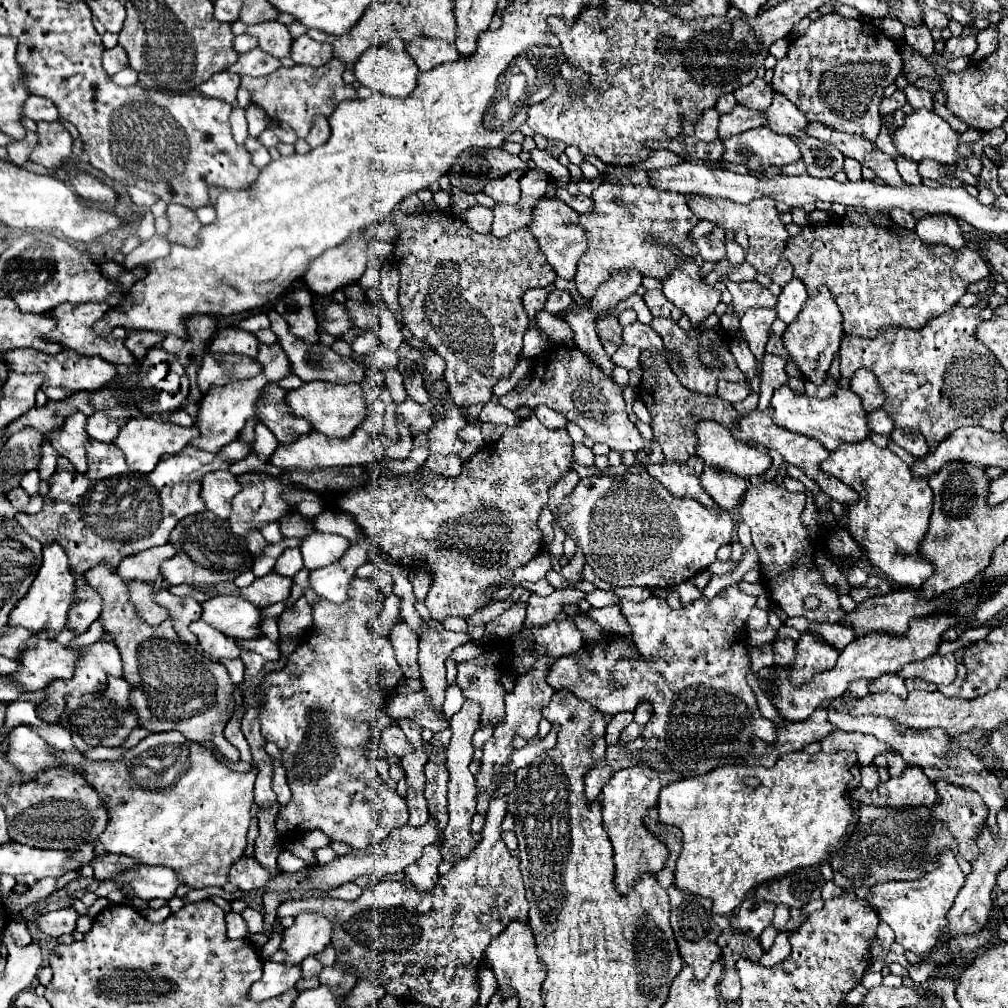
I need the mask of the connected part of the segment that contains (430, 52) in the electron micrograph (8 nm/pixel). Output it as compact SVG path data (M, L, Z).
M425 36L415 38L413 42L407 42L405 52L413 58L413 62L421 72L427 72L445 62L453 62L459 56L455 44L445 44L443 40L425 38Z

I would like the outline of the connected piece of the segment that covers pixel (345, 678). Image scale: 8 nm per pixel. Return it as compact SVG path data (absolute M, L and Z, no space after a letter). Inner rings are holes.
M353 578L349 588L347 588L347 600L343 604L333 604L325 598L321 598L315 606L313 606L313 634L309 636L309 640L303 640L297 650L293 654L287 656L287 664L283 670L279 672L271 672L269 676L265 676L263 684L261 684L261 736L267 742L275 742L277 748L281 750L281 762L287 770L287 784L291 788L291 800L289 804L281 806L279 816L285 818L289 830L297 830L297 832L309 832L309 830L323 830L325 834L329 834L333 840L339 842L347 842L351 848L365 848L369 846L373 840L385 840L385 836L389 834L391 828L395 828L397 824L407 824L407 806L403 802L403 798L397 794L396 790L382 783L381 777L375 767L369 763L369 752L371 752L371 740L375 740L379 736L379 732L383 732L385 728L391 726L391 720L381 712L381 704L385 704L385 700L389 700L389 696L395 694L395 688L399 684L399 680L403 678L403 672L395 660L395 652L391 648L391 640L377 636L371 630L371 622L375 620L375 616L381 612L385 596L377 592L377 588L373 586L373 582L369 578Z

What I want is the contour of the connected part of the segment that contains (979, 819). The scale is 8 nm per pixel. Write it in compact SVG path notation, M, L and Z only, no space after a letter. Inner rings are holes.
M937 780L935 782L935 790L937 790L937 796L939 796L939 804L931 808L931 816L935 820L941 820L949 828L949 832L957 840L957 854L963 856L967 862L973 862L977 858L975 840L979 838L979 834L983 830L983 824L985 824L985 818L989 814L985 804L983 804L983 800L981 800L981 796L977 796L975 792L957 788L953 784L947 784L945 780Z

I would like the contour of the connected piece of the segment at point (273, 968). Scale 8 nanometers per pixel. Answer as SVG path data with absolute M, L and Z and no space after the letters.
M267 960L263 964L263 976L259 982L255 982L249 990L249 998L255 1002L267 1000L267 998L275 998L287 990L291 990L297 980L301 978L301 966L285 966L285 964L277 964Z

